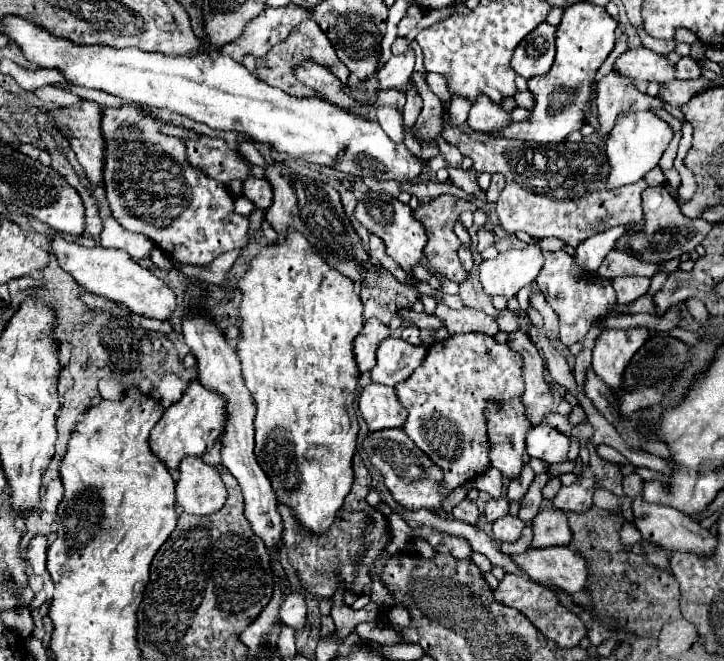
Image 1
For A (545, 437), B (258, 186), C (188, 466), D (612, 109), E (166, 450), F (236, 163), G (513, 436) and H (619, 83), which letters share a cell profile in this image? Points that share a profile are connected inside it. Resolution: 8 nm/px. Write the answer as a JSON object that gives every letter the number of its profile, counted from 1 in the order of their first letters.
{"A":1,"B":2,"C":3,"D":4,"E":5,"F":6,"G":7,"H":4}

